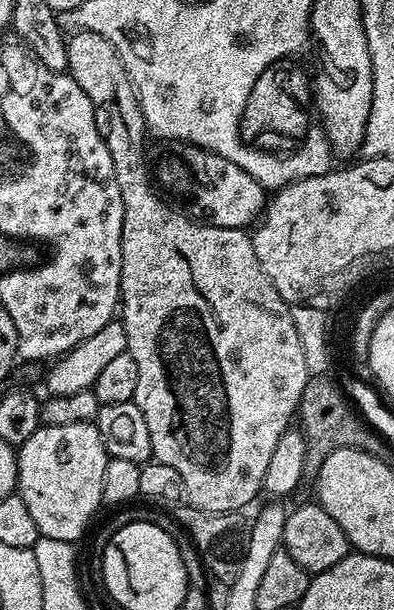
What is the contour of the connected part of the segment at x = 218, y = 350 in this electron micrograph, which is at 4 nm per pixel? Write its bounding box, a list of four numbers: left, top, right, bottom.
[66,30,310,513]

